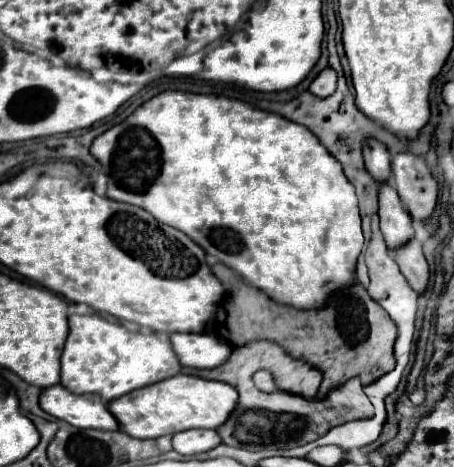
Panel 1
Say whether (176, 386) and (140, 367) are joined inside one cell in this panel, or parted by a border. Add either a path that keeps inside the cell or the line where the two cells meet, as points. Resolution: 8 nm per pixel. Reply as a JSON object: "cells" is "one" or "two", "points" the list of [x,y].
{"cells":"two","points":[[107,403],[130,394],[134,390],[150,386],[150,384],[156,384],[156,382],[161,382],[166,380],[166,378],[171,378],[181,373]]}

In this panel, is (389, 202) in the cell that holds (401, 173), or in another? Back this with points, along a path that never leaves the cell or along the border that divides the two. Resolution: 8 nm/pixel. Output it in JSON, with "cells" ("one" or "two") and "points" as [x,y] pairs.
{"cells":"two","points":[[389,183],[395,186],[400,200],[404,203],[405,209],[415,225]]}

